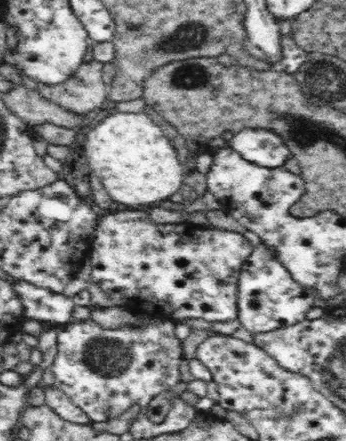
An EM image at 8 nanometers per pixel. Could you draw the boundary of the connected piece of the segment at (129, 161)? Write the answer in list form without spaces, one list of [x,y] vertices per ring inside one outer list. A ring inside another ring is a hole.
[[[116,113],[100,121],[96,127],[85,129],[84,153],[86,160],[97,177],[105,185],[105,190],[111,195],[115,203],[127,205],[127,207],[156,207],[161,201],[169,201],[171,195],[179,191],[183,185],[183,167],[177,160],[177,151],[173,148],[171,141],[167,139],[163,129],[152,120],[149,114]]]

